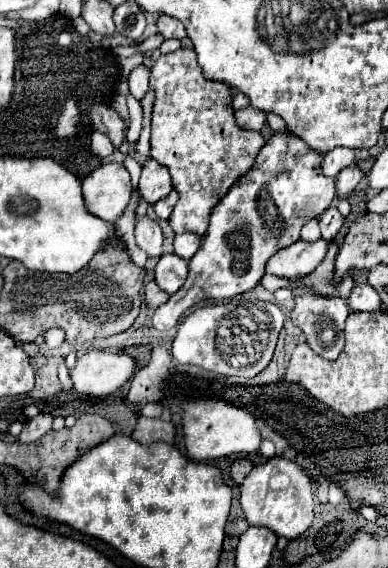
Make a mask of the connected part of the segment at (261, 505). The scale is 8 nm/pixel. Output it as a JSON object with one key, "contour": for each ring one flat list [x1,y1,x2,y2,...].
{"contour":[[273,456,267,462,255,466,241,484,241,508,245,512,247,522,251,526,271,528,277,536,285,536,289,540,301,536,311,526,313,506,315,494,311,478,297,462,287,460,283,456]]}

